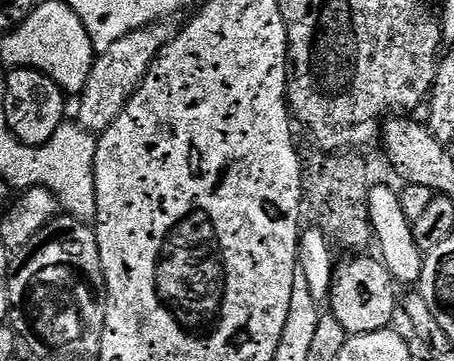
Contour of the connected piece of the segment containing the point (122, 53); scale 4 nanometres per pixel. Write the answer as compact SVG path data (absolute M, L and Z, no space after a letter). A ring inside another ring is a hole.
M159 22L142 28L134 33L119 35L116 39L112 40L112 44L107 48L106 52L102 53L95 59L94 66L86 81L86 86L79 95L78 101L78 117L77 123L81 127L87 129L88 132L93 134L102 134L105 129L113 124L128 104L129 99L137 90L137 86L148 75L149 69L155 64L156 58L160 51L164 49L165 45L175 37L175 29L173 30L168 26L169 23Z

